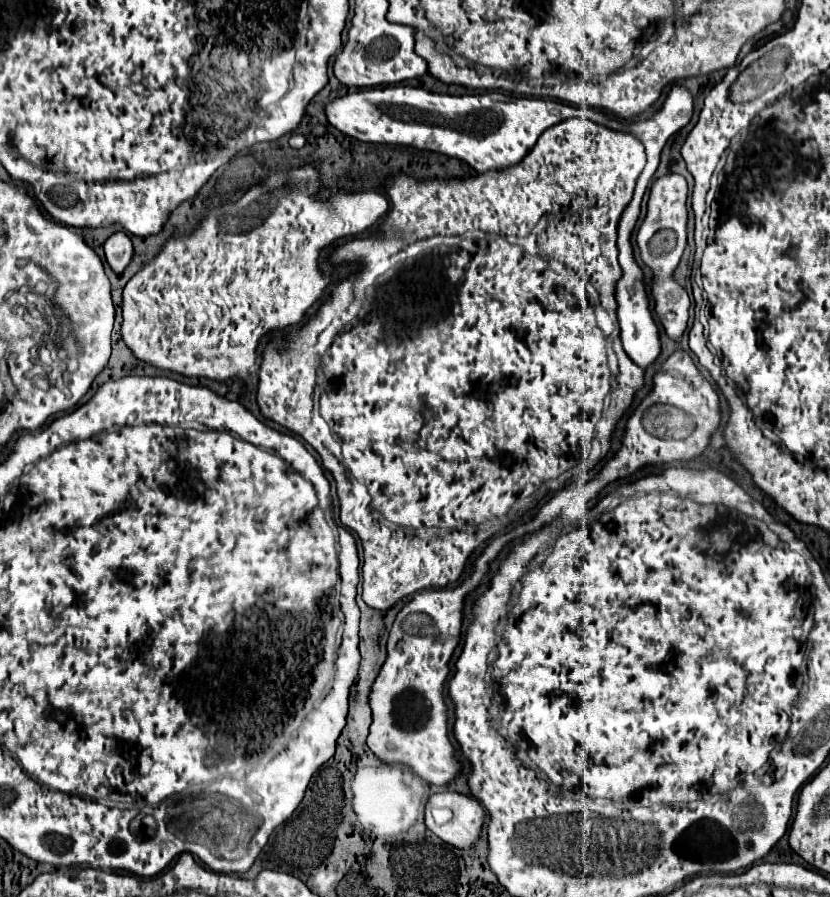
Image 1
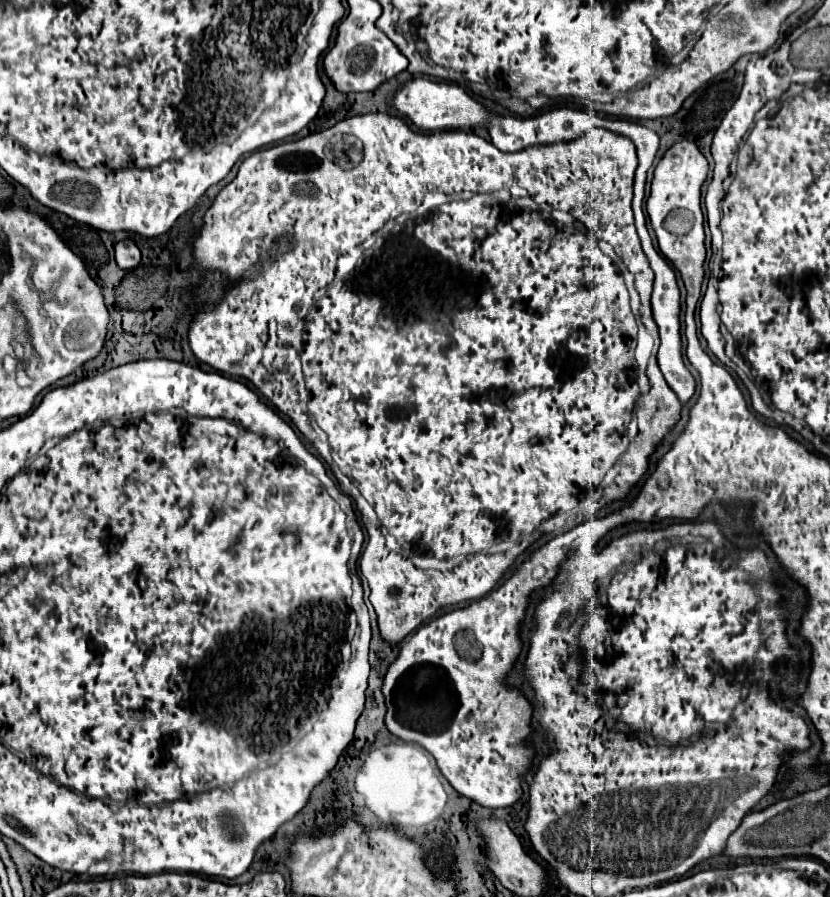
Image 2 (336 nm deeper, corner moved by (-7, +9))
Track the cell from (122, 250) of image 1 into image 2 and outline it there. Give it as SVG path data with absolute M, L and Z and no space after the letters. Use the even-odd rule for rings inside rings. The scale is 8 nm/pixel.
M126 238L126 240L120 240L116 244L116 262L122 270L132 270L138 266L140 262L140 250L138 246L134 244L134 240Z

